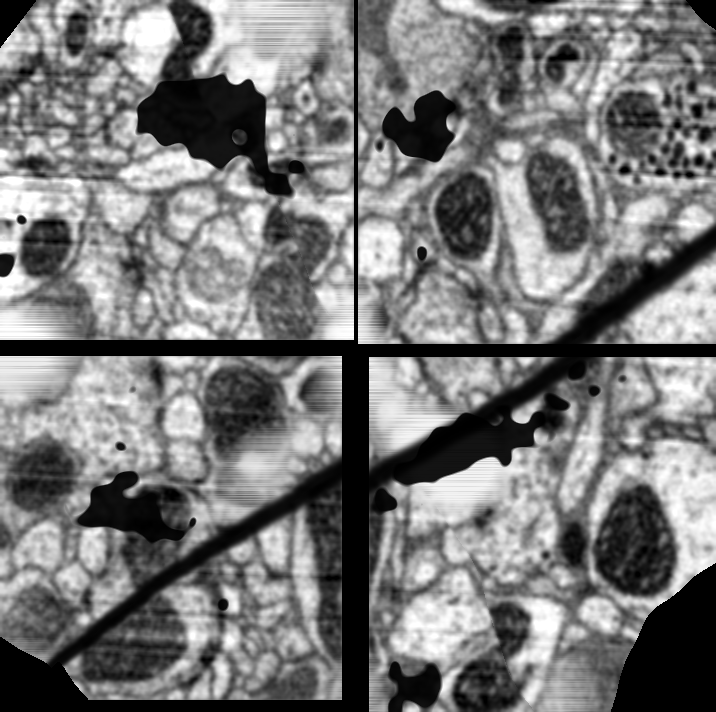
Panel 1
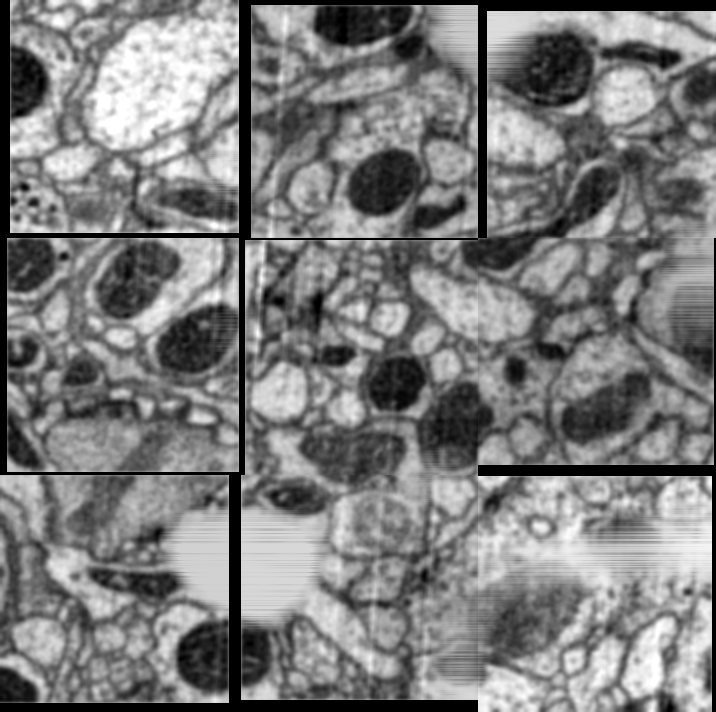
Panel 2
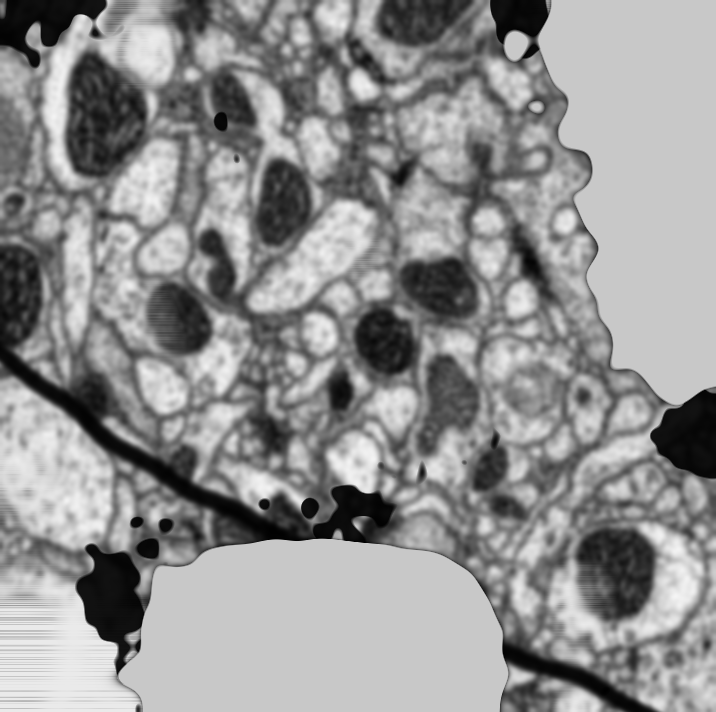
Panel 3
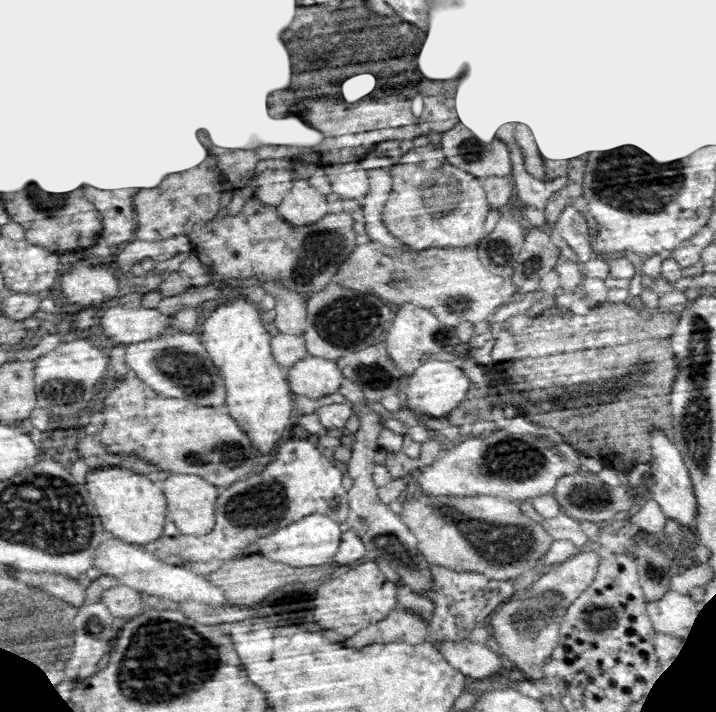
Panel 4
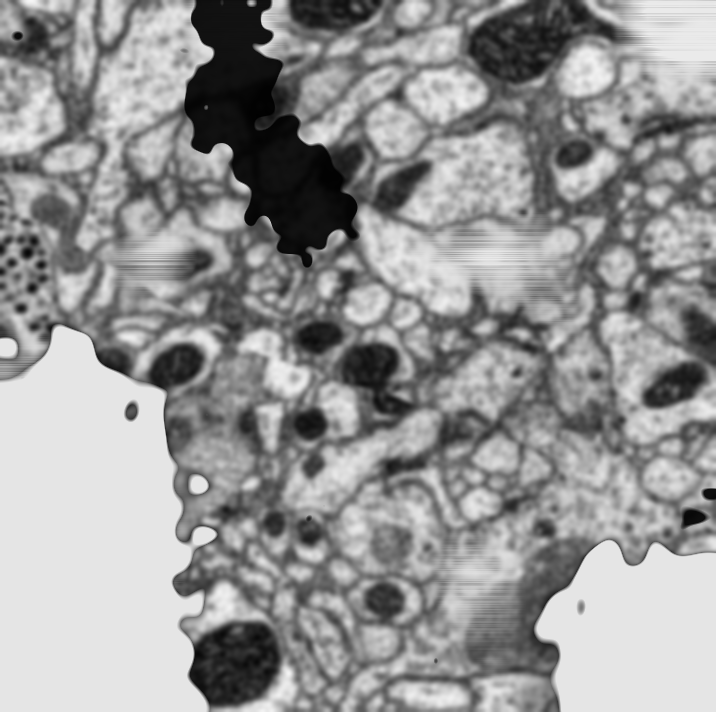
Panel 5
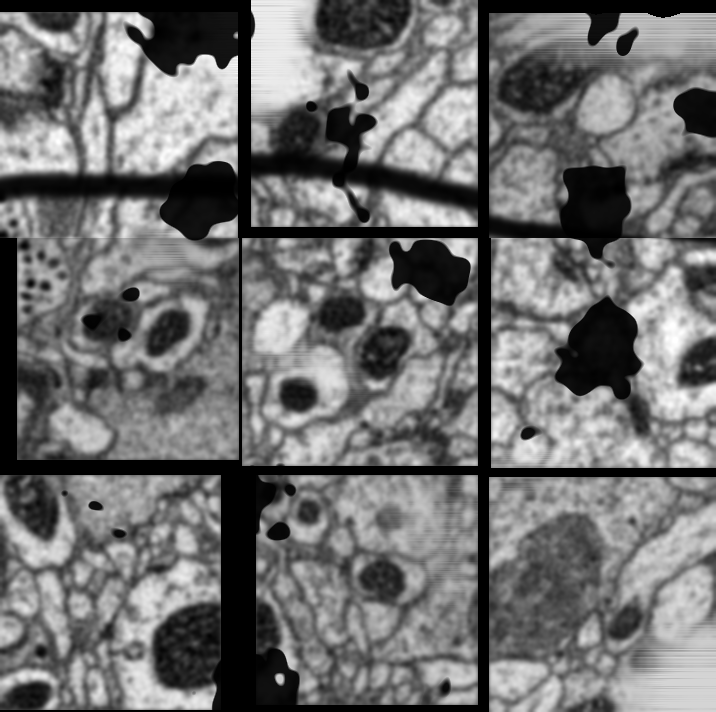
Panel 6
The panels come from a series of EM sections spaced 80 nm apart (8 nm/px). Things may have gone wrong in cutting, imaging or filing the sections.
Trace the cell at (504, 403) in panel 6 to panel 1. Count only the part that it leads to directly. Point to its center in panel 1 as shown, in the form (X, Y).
(182, 417)

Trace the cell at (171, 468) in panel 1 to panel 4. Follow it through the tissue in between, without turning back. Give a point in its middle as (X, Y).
(273, 184)

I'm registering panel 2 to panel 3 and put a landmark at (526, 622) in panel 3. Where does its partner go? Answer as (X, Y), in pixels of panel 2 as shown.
(151, 578)

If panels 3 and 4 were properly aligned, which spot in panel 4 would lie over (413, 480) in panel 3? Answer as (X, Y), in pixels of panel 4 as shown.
(481, 330)

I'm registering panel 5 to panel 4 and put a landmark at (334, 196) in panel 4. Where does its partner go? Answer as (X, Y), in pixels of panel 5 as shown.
(480, 484)

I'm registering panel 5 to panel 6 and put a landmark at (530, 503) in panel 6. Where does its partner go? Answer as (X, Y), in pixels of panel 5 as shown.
(534, 519)

